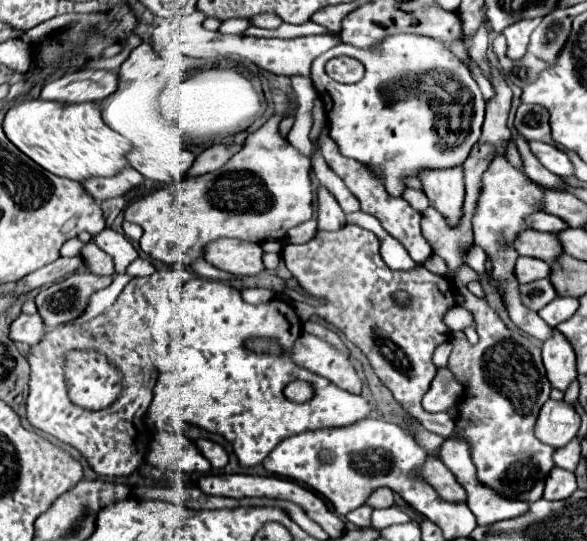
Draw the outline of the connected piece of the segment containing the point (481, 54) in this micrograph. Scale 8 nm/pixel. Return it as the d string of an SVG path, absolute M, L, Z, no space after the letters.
M484 22L472 39L472 44L470 45L468 52L473 60L479 65L484 76L491 81L491 65L487 58L488 45L488 31L486 29L486 22Z

